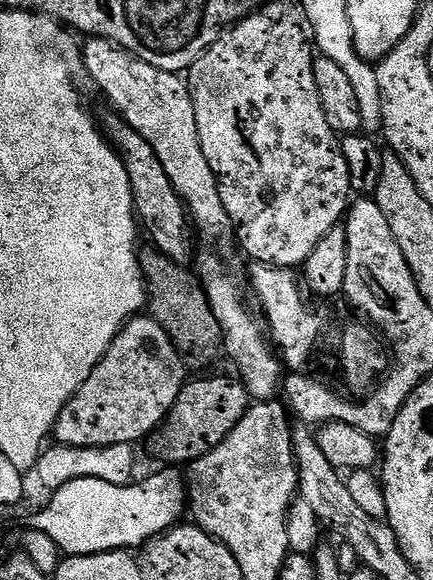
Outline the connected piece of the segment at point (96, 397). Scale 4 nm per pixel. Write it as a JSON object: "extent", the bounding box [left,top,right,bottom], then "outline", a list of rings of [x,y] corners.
{"extent":[54,314,185,448],"outline":[[[137,314],[120,329],[120,333],[110,342],[106,354],[94,366],[90,378],[70,398],[70,402],[58,414],[54,429],[54,440],[65,448],[105,448],[115,444],[135,445],[136,440],[151,437],[168,418],[168,411],[174,406],[178,394],[184,388],[185,361],[177,351],[175,342],[148,314]]]}

